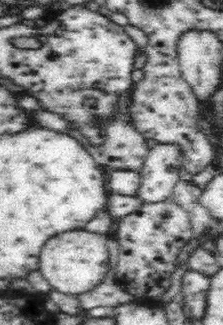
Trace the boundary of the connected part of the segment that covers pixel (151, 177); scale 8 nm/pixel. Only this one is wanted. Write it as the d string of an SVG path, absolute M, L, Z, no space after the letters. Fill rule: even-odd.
M158 143L148 151L147 159L144 160L135 198L141 200L141 205L169 199L175 184L185 177L179 148Z

